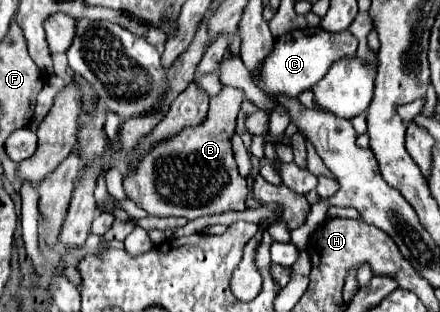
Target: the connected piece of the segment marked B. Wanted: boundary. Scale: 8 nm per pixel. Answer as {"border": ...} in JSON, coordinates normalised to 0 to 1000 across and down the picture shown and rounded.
{"border":[[[507,279],[498,304],[480,311],[470,381],[452,407],[425,407],[425,413],[407,420],[402,433],[348,465],[316,510],[316,522],[298,535],[298,548],[280,574],[280,606],[284,606],[289,638],[307,644],[307,657],[330,670],[339,689],[352,689],[352,696],[398,689],[398,696],[425,696],[430,708],[448,702],[448,696],[511,683],[511,676],[552,676],[566,606],[561,606],[557,567],[548,567],[548,554],[539,542],[539,522],[534,522],[530,484],[525,484],[525,433],[534,433],[539,362],[543,362],[548,324],[552,324],[548,292],[539,292],[530,279]]]}

